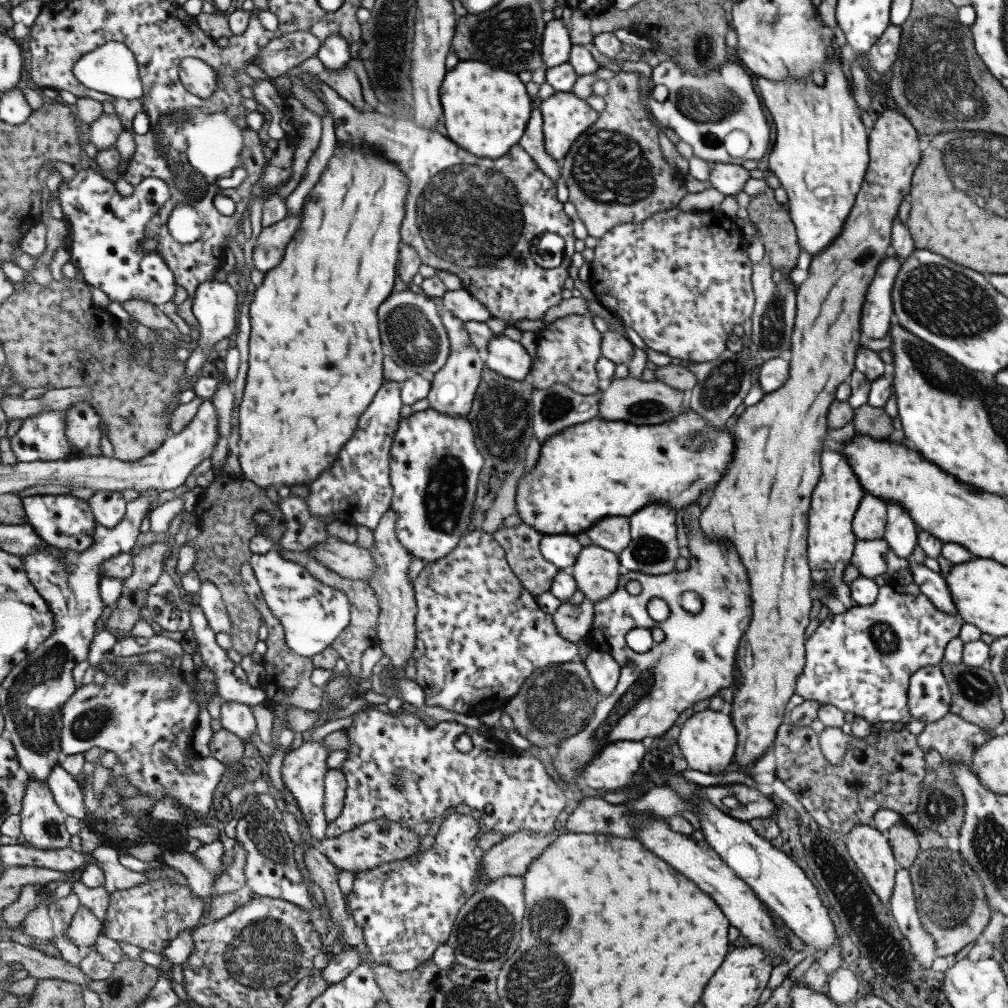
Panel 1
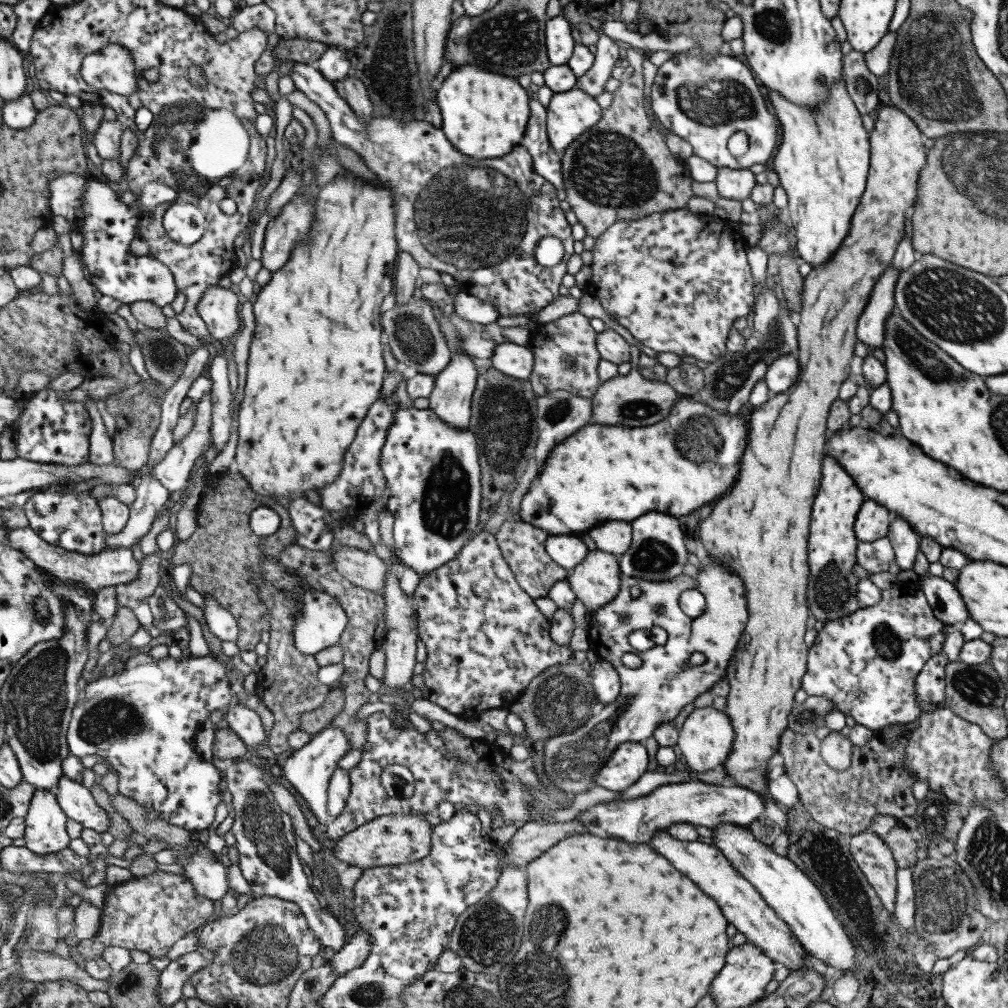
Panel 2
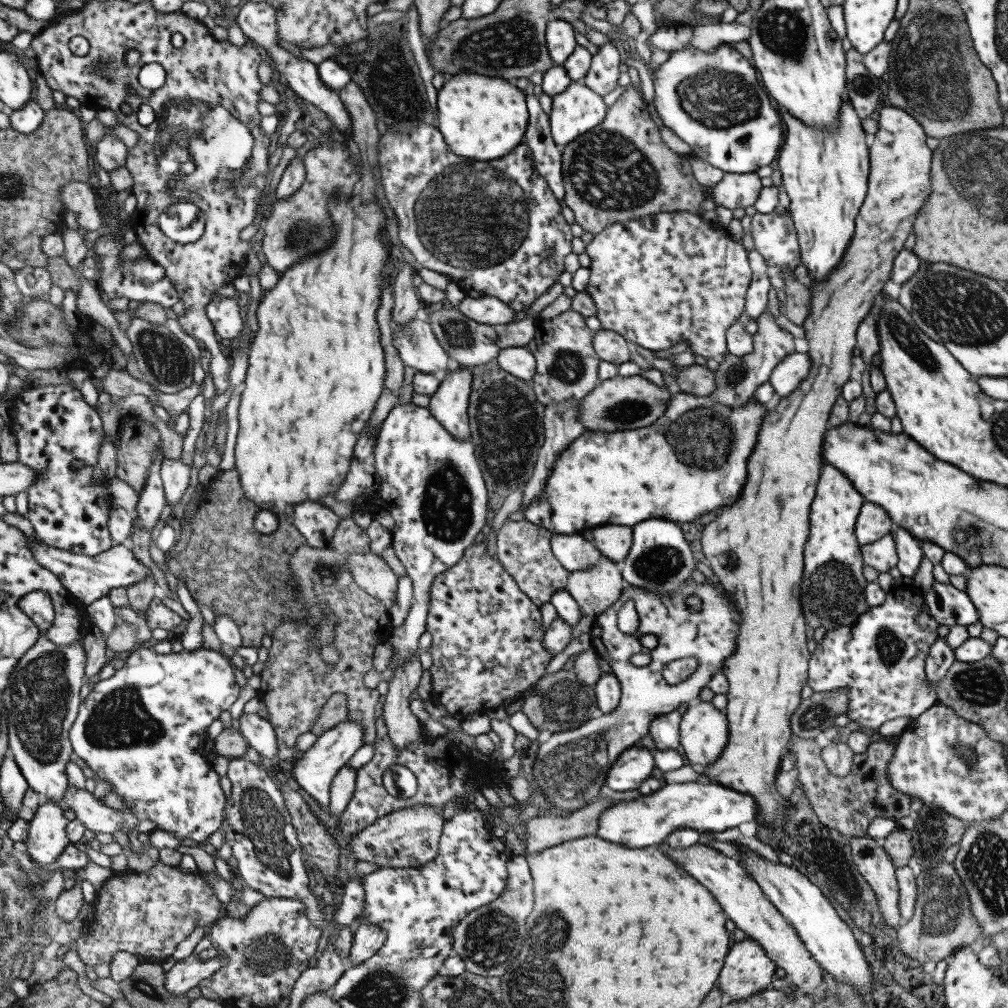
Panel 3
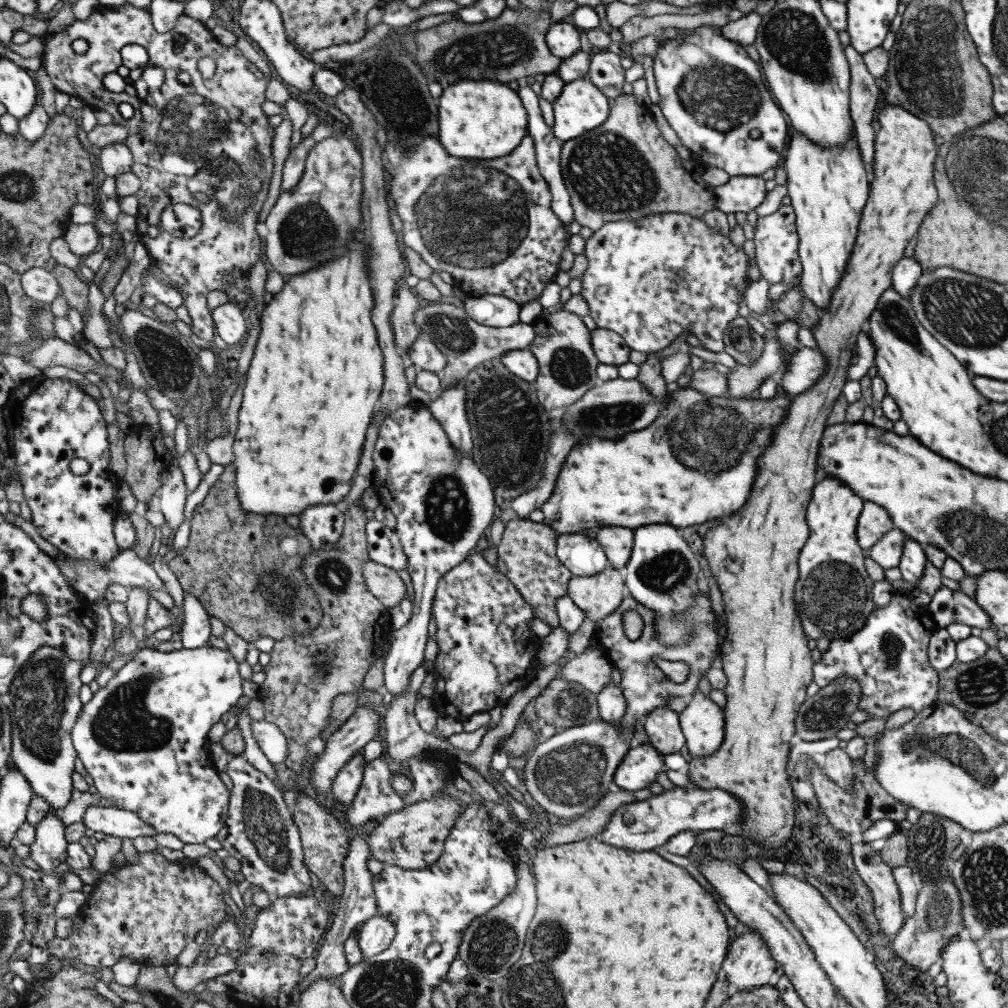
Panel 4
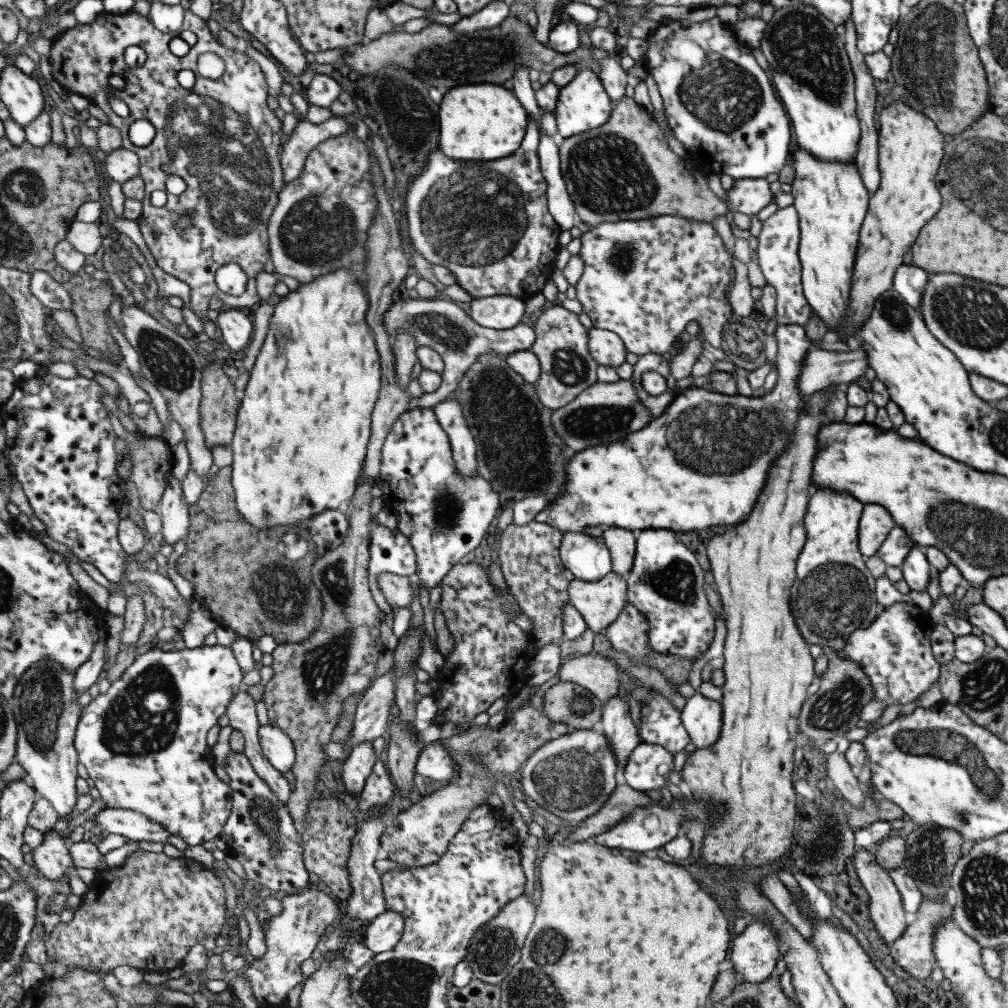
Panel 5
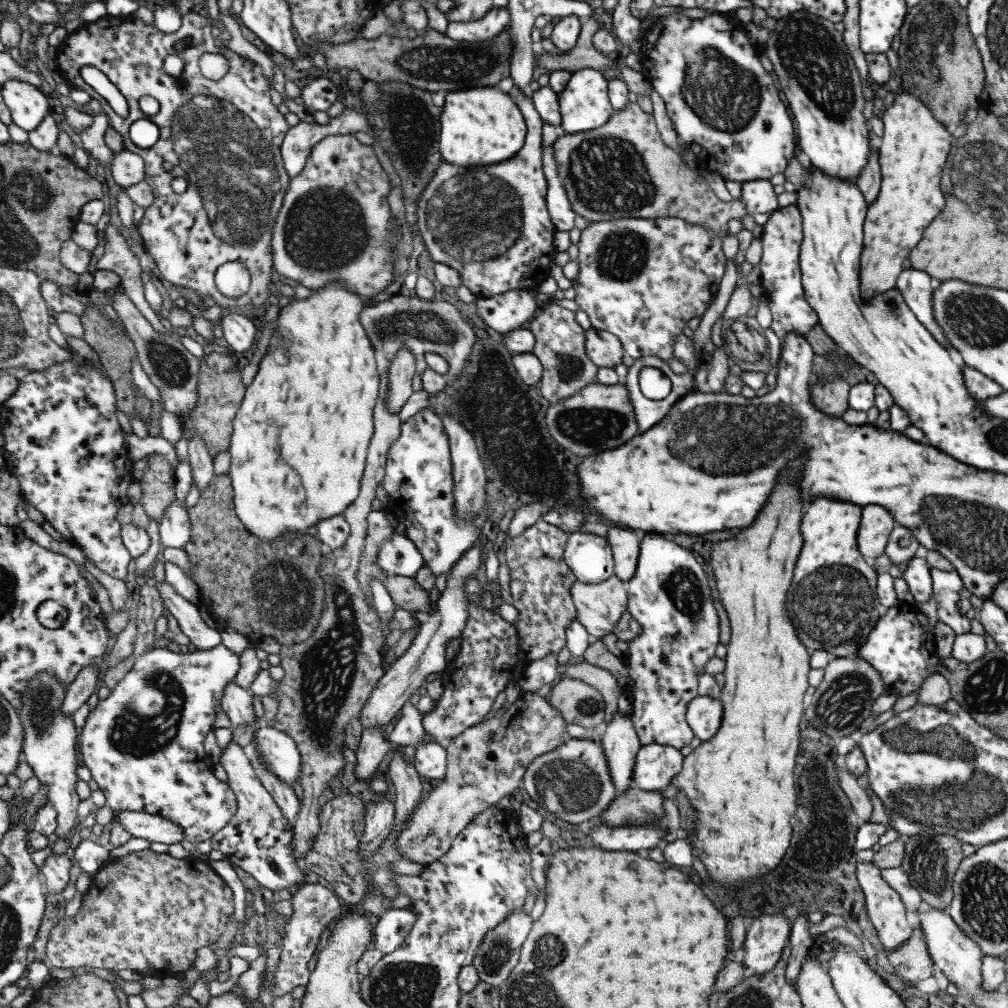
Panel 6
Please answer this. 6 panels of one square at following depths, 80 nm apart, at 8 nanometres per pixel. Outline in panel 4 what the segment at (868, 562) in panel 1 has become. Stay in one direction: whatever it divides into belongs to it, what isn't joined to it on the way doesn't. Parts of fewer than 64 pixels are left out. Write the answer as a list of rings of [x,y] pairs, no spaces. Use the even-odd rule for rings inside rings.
[[[892,528],[881,537],[869,550],[862,550],[864,558],[875,561],[883,570],[896,568],[903,550],[905,536],[897,528]]]

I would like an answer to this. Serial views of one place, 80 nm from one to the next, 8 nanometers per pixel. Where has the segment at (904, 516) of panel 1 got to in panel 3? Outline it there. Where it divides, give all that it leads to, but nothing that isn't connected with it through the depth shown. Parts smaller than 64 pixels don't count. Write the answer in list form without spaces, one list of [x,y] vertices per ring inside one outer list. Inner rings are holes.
[[[893,526],[889,534],[893,537],[895,551],[897,551],[897,570],[902,576],[912,577],[923,560],[920,540],[897,526]]]

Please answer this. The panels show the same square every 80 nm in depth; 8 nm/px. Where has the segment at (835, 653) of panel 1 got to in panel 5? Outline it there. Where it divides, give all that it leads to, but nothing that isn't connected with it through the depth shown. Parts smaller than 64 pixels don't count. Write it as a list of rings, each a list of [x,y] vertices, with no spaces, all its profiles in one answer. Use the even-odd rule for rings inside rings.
[[[894,602],[891,606],[884,609],[875,617],[870,626],[853,631],[849,638],[845,640],[842,650],[834,649],[841,659],[849,662],[856,662],[858,667],[865,673],[872,686],[872,698],[881,700],[886,706],[891,704],[909,704],[917,700],[936,680],[940,664],[935,662],[930,651],[930,641],[928,638],[933,631],[934,624],[929,620],[929,614],[925,613],[917,606],[905,602]]]

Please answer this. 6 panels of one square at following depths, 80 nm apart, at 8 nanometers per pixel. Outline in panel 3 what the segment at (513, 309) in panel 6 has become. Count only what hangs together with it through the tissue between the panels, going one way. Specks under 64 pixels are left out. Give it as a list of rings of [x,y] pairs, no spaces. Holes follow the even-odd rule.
[[[465,295],[457,306],[458,311],[477,324],[507,324],[514,318],[514,310],[493,296],[471,298]]]

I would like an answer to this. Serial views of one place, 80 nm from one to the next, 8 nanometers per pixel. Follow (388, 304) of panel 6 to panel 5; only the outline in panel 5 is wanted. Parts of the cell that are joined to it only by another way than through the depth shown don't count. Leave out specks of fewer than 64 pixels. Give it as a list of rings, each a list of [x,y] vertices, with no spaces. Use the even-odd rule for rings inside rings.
[[[401,297],[397,301],[392,301],[390,307],[382,312],[382,325],[388,332],[391,340],[398,333],[399,329],[406,330],[416,342],[416,346],[428,346],[439,353],[444,362],[444,369],[440,372],[440,385],[433,392],[424,392],[419,398],[410,397],[406,404],[406,410],[429,409],[447,398],[453,392],[465,371],[472,366],[484,352],[492,350],[497,354],[511,354],[517,351],[527,351],[534,341],[534,330],[524,325],[522,322],[513,328],[503,330],[493,330],[484,326],[479,326],[465,312],[465,307],[454,301],[431,300],[431,299],[409,299]]]

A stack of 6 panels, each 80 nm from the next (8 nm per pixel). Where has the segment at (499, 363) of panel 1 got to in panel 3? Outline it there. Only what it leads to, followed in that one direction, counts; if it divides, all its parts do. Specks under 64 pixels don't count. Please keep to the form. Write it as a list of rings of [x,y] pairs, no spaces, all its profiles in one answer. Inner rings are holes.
[[[509,347],[501,349],[493,359],[496,365],[509,375],[519,380],[529,380],[535,372],[534,356],[526,347]]]

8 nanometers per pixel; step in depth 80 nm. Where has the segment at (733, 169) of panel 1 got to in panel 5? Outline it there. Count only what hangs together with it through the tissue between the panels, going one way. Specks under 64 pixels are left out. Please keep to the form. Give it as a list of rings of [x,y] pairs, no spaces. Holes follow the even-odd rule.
[[[765,178],[735,179],[730,189],[725,190],[726,221],[732,222],[734,212],[756,215],[773,198],[768,183]]]

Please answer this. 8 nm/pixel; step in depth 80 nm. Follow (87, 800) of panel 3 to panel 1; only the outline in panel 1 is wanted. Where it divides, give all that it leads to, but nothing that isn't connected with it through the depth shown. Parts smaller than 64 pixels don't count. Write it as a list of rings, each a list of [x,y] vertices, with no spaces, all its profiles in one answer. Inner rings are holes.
[[[60,763],[53,768],[48,779],[48,785],[53,791],[56,803],[68,814],[82,818],[87,826],[90,821],[85,806],[85,793],[77,778],[73,777]]]

